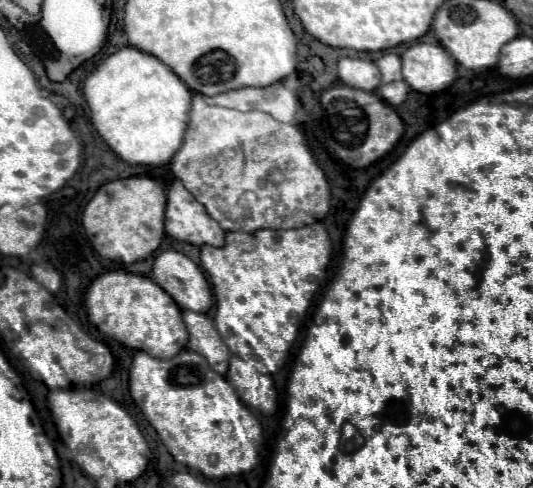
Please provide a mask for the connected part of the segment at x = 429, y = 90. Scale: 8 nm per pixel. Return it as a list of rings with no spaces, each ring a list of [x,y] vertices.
[[[415,42],[403,54],[405,82],[423,94],[435,94],[453,84],[457,62],[439,44]]]

